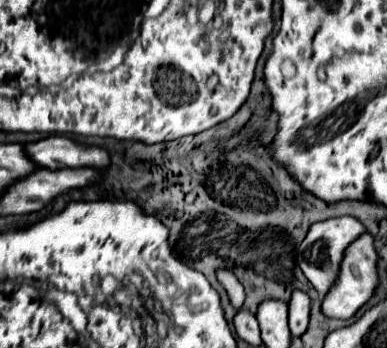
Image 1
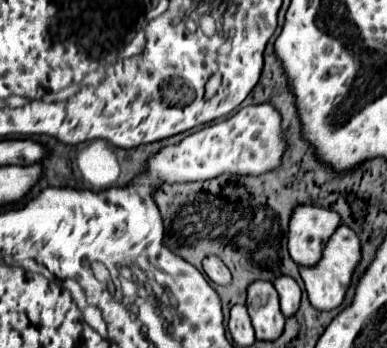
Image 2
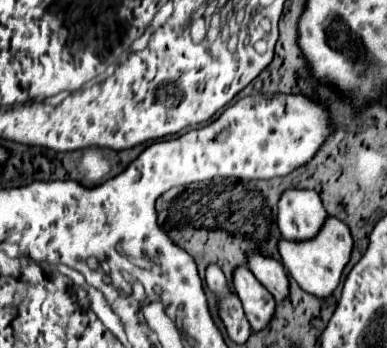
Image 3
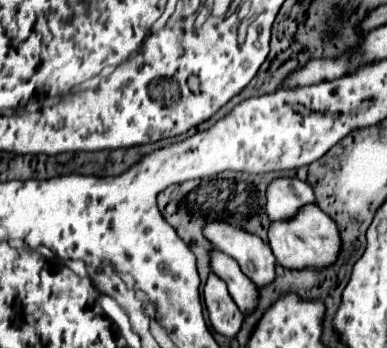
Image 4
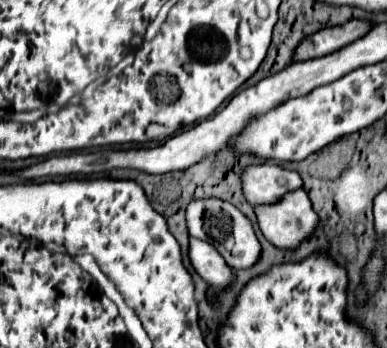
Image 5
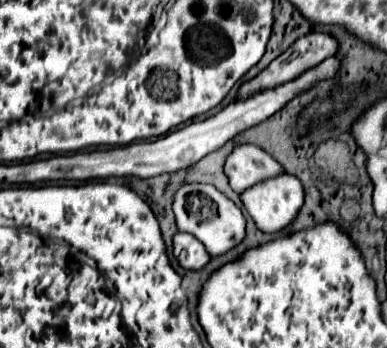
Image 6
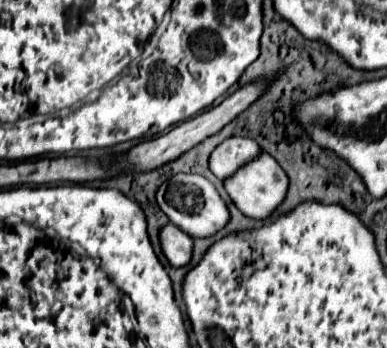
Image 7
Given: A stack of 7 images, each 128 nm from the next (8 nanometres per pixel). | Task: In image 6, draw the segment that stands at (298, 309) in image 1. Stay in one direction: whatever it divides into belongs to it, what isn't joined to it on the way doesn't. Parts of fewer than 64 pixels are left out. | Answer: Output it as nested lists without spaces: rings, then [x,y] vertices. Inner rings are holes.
[[[184,184],[174,194],[174,214],[178,230],[196,236],[206,246],[210,256],[226,254],[246,236],[246,220],[242,210],[210,184]]]

